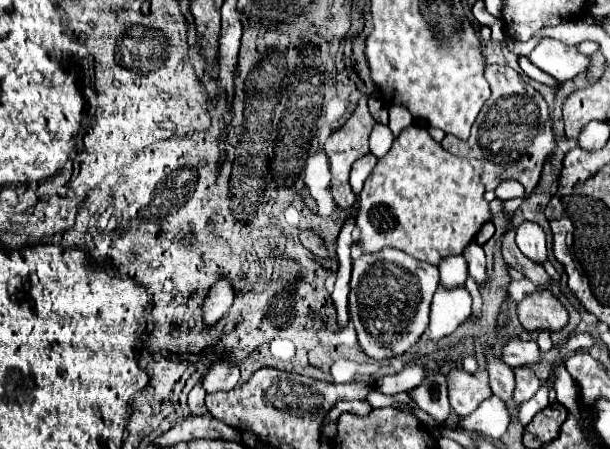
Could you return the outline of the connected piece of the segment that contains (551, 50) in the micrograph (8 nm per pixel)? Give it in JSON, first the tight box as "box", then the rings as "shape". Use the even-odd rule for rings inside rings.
{"box":[529,39,591,81],"shape":[[[543,39],[533,53],[529,55],[531,63],[535,63],[541,71],[549,73],[557,81],[569,81],[581,73],[585,73],[591,65],[591,59],[577,51],[577,47],[563,45],[555,39]]]}

